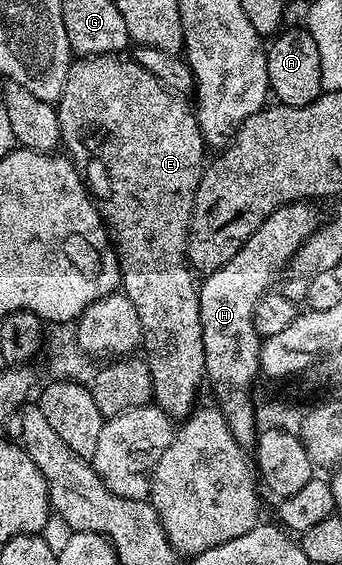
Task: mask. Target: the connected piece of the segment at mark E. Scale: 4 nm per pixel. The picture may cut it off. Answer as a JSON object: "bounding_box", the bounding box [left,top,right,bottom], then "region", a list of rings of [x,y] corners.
{"bounding_box":[57,53,206,420],"region":[[[118,53],[76,57],[69,68],[69,76],[65,76],[65,92],[61,92],[57,103],[59,136],[62,145],[67,145],[66,153],[79,164],[89,161],[92,154],[107,169],[111,195],[101,202],[101,213],[115,247],[115,257],[119,260],[121,290],[133,308],[137,308],[141,320],[141,350],[153,376],[154,405],[160,406],[173,420],[191,417],[206,372],[198,308],[200,287],[187,261],[193,196],[203,175],[205,143],[194,109],[183,102],[186,101],[180,95],[168,90],[141,68],[134,57]]]}

